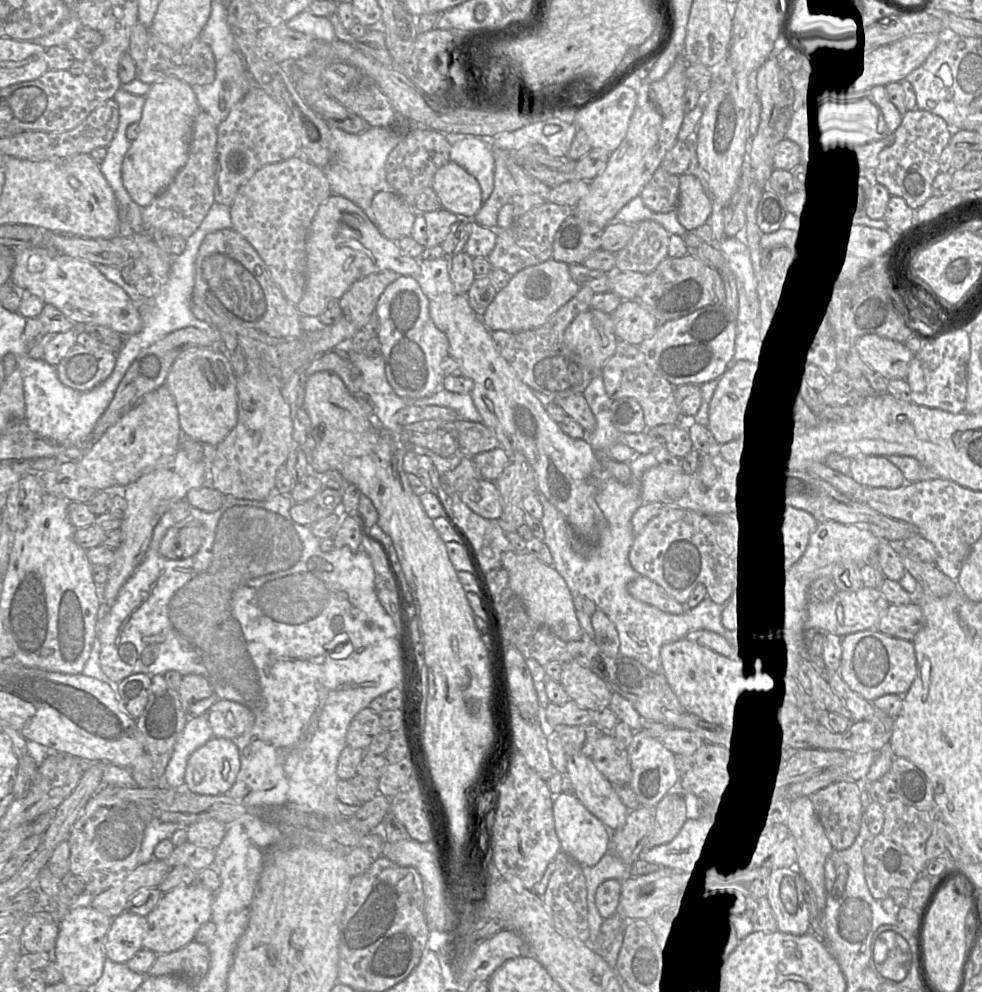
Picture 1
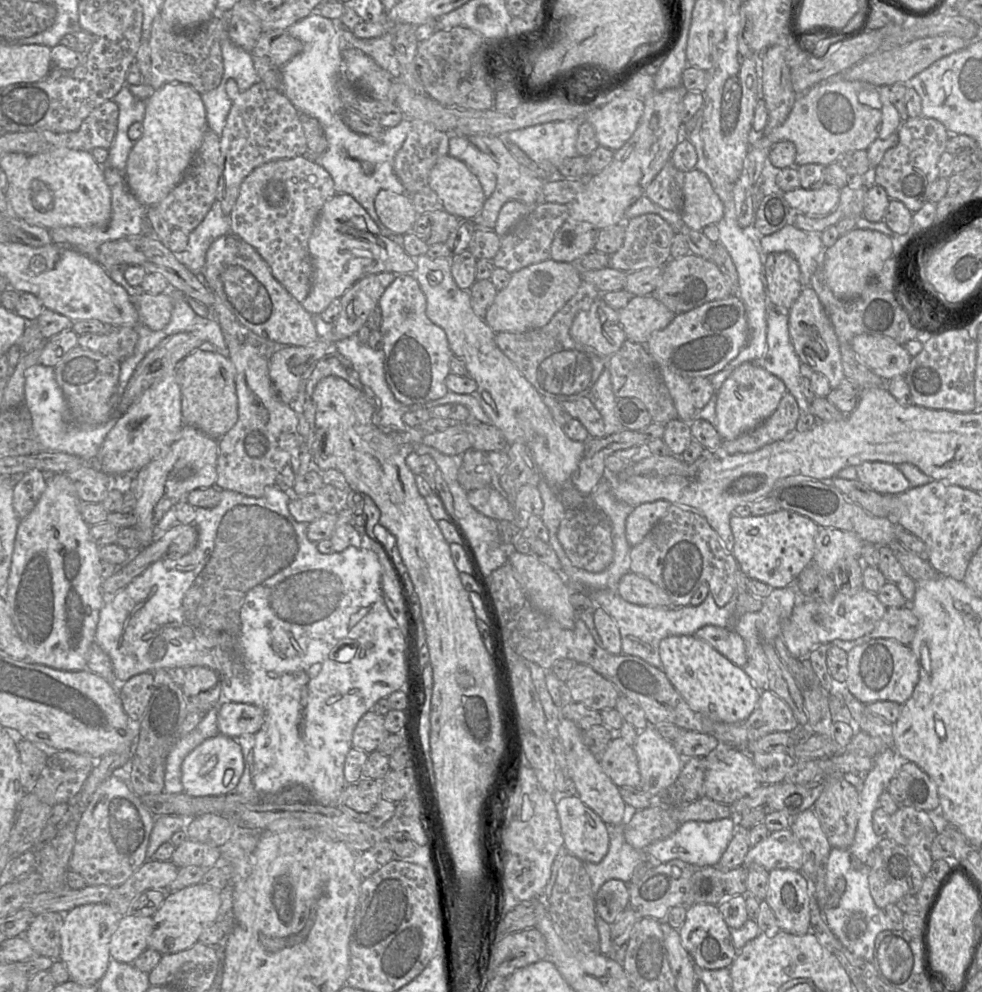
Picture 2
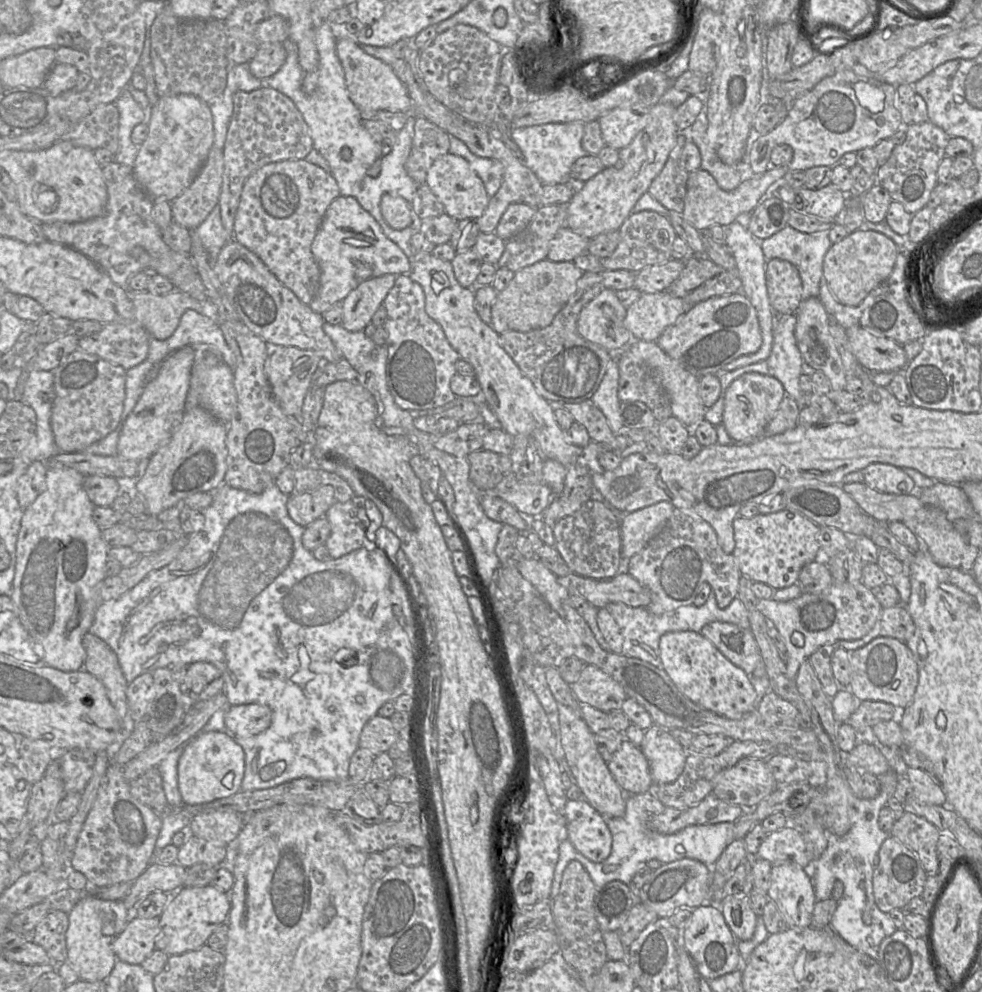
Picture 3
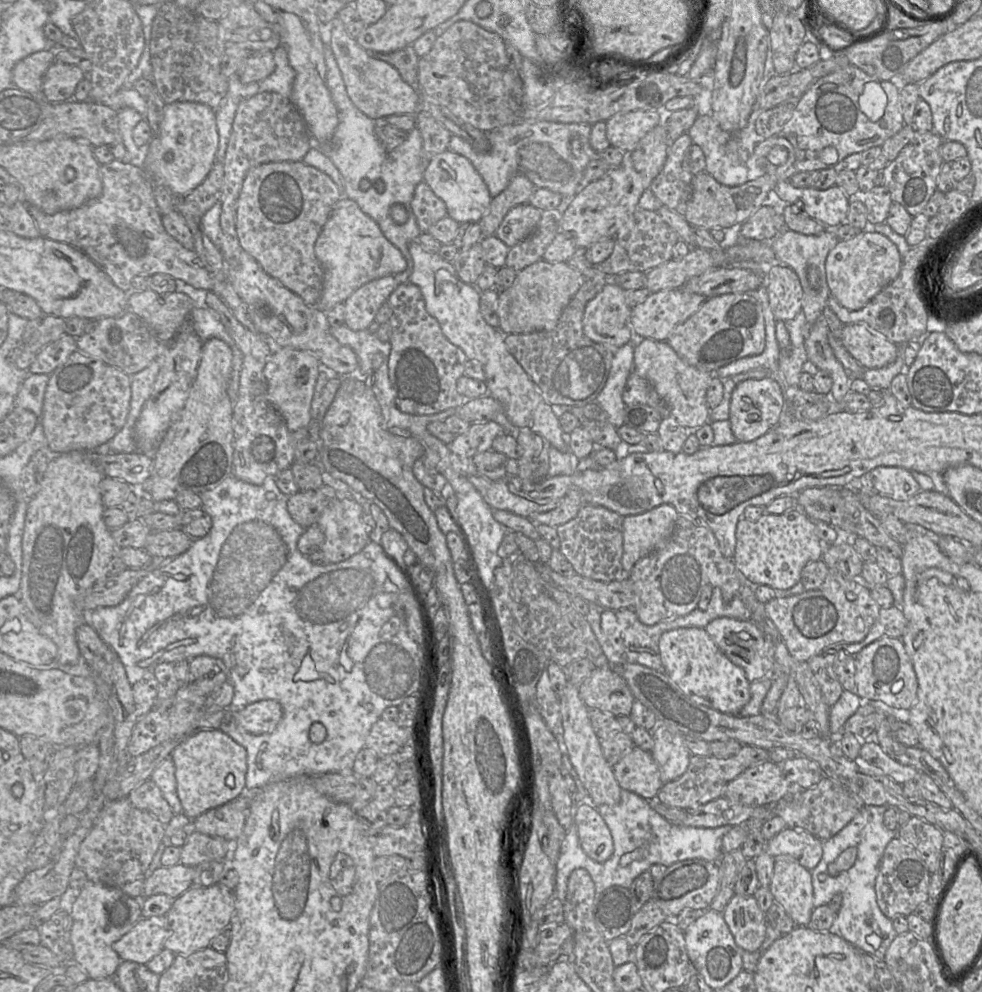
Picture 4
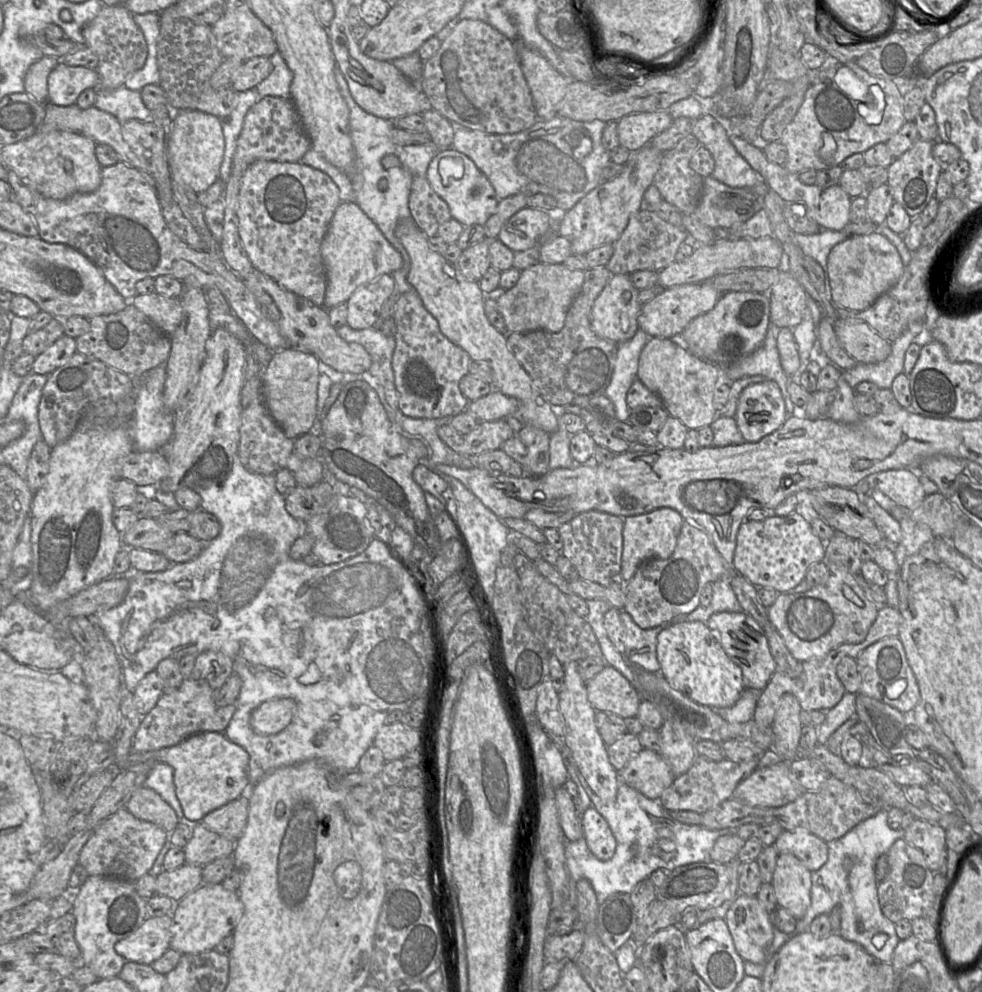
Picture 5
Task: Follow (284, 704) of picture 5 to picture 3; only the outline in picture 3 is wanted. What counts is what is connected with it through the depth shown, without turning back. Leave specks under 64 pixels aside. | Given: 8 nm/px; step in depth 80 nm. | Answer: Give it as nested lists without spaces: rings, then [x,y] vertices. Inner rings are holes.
[[[263,704],[227,705],[224,721],[232,736],[251,737],[269,728],[272,715],[271,708]]]

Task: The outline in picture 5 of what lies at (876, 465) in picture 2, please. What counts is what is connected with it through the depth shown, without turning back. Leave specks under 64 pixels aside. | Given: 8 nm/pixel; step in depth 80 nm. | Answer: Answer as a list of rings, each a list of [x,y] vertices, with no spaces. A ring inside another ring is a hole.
[[[892,469],[876,473],[878,495],[885,495],[898,506],[914,510],[926,493],[919,476],[909,469]]]

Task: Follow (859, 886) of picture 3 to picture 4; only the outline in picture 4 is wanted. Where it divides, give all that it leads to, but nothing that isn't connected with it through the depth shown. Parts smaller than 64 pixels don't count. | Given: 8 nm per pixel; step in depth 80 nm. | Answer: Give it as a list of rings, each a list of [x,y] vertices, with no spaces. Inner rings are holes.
[[[863,805],[860,812],[841,831],[823,842],[823,855],[818,865],[811,870],[814,908],[829,905],[832,898],[842,894],[842,905],[834,921],[835,932],[858,949],[884,960],[885,953],[898,935],[892,920],[880,910],[875,891],[876,877],[879,873],[882,857],[888,843],[897,837],[897,831],[891,831],[884,825],[884,813],[889,806]],[[846,849],[857,849],[854,865],[840,872],[837,877],[828,874],[828,865]]]

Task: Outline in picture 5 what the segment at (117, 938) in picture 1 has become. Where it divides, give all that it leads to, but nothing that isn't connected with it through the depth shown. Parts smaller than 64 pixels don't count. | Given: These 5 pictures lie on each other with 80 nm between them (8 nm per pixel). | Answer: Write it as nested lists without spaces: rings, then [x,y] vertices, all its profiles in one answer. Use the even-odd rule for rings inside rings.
[[[171,915],[147,917],[131,935],[118,941],[114,949],[129,962],[150,965],[170,949],[171,926]]]

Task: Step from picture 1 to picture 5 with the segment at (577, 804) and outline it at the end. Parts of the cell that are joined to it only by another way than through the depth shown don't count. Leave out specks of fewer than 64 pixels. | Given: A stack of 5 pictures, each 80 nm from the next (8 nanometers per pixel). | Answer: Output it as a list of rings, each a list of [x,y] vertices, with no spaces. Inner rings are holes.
[[[587,808],[582,815],[583,837],[589,850],[602,861],[612,858],[616,850],[616,839],[605,818],[594,808]]]

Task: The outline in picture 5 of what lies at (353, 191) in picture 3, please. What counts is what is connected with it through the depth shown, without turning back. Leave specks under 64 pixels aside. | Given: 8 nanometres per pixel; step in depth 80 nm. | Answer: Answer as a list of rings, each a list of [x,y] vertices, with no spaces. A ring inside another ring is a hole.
[[[276,51],[270,59],[273,66],[272,72],[255,89],[261,98],[265,96],[290,97],[290,86],[293,81],[292,71],[279,51]],[[337,63],[335,66],[335,79],[340,93],[349,108],[350,136],[355,150],[354,172],[352,172],[351,176],[355,203],[357,203],[364,213],[377,225],[385,238],[401,254],[403,265],[391,275],[396,282],[396,292],[398,294],[407,293],[414,289],[407,281],[411,261],[406,249],[396,237],[395,229],[400,221],[412,219],[409,209],[412,180],[414,177],[426,177],[428,165],[436,155],[437,148],[432,143],[406,146],[393,143],[391,140],[393,121],[369,114],[354,101],[350,94],[348,84]],[[390,154],[398,157],[401,165],[385,169],[381,160],[384,156]],[[382,178],[385,178],[388,182],[388,187],[385,191],[380,191],[377,187],[378,181]]]

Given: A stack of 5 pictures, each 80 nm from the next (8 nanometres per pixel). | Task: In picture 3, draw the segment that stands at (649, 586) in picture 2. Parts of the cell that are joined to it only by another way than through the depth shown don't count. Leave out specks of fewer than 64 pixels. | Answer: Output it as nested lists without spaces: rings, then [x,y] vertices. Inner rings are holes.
[[[620,571],[611,579],[592,579],[570,573],[557,577],[570,595],[579,595],[596,608],[604,608],[610,603],[624,603],[631,607],[647,607],[651,602],[651,592],[641,585],[627,571]]]

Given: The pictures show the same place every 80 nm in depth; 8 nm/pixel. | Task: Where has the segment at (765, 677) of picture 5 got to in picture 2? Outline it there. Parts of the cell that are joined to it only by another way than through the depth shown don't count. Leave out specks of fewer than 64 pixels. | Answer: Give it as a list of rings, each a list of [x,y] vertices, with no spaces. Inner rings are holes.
[[[706,625],[698,629],[694,635],[709,643],[736,666],[744,667],[747,663],[744,641],[732,629]]]

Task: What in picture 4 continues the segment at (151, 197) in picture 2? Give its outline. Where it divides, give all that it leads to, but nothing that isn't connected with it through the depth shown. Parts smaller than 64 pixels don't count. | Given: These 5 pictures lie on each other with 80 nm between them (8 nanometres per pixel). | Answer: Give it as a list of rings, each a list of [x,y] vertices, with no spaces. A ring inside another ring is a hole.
[[[197,102],[165,104],[159,133],[147,145],[143,169],[154,183],[166,186],[176,197],[183,197],[199,186],[210,172],[218,144],[214,109]]]

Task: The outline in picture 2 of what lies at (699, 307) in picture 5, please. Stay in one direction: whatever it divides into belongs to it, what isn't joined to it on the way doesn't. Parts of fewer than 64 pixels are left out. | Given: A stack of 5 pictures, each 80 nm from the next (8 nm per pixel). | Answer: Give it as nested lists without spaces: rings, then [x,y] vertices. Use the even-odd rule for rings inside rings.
[[[653,295],[634,296],[618,311],[628,340],[646,345],[651,335],[666,328],[676,316]]]

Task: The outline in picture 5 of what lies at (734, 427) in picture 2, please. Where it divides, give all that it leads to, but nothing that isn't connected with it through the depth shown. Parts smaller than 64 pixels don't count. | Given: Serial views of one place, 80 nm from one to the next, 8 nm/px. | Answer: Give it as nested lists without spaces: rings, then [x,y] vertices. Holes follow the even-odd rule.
[[[772,380],[744,388],[738,398],[734,416],[746,442],[758,442],[779,429],[787,417],[781,390]]]

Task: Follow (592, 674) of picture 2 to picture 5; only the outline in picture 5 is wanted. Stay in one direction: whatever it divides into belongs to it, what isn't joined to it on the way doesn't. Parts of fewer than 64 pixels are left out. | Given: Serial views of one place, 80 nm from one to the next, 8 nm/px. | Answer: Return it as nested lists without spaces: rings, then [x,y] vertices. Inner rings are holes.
[[[606,664],[603,670],[586,682],[587,697],[596,711],[611,712],[625,719],[636,717],[642,698],[636,688],[617,669]]]

